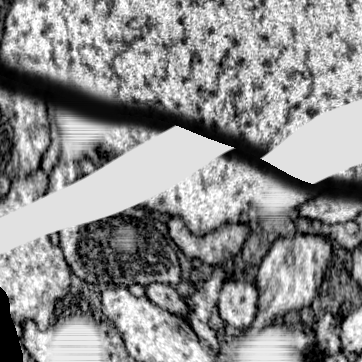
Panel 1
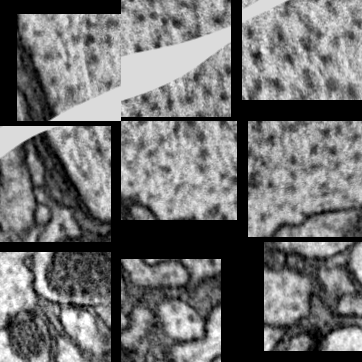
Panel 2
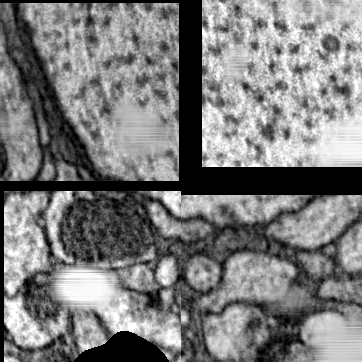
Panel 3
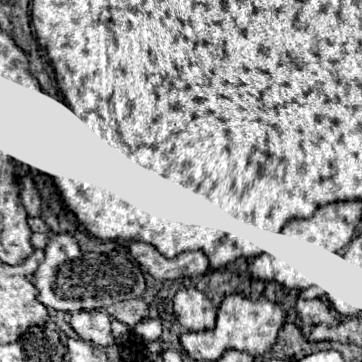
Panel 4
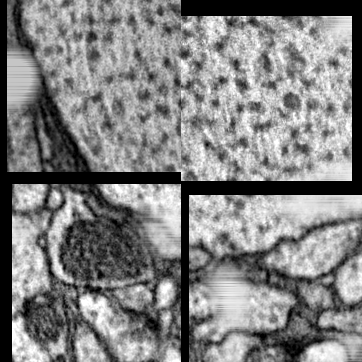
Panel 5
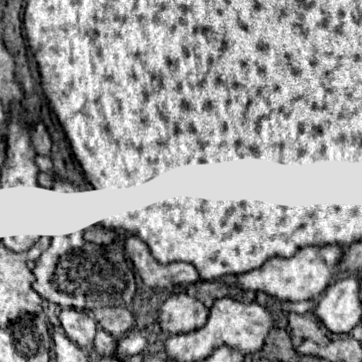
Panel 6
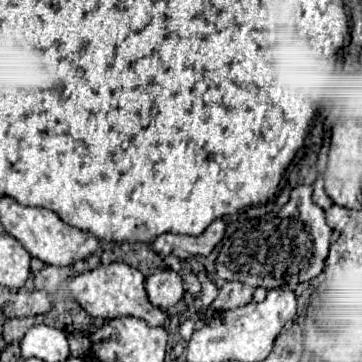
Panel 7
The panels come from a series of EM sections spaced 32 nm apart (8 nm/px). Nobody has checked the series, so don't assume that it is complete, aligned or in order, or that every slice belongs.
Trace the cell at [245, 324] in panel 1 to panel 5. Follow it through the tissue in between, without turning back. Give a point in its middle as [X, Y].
[200, 302]

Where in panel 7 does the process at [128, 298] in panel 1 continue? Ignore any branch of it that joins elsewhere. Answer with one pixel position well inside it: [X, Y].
[245, 335]

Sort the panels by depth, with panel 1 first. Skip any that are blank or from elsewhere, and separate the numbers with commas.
1, 7, 3, 5, 2, 4, 6

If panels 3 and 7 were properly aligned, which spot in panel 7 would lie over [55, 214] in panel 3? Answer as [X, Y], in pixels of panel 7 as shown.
[318, 231]

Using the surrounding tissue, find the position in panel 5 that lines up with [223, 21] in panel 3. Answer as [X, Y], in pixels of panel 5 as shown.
[184, 78]

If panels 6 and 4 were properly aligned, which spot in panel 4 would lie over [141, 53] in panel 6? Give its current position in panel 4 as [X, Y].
[151, 52]

